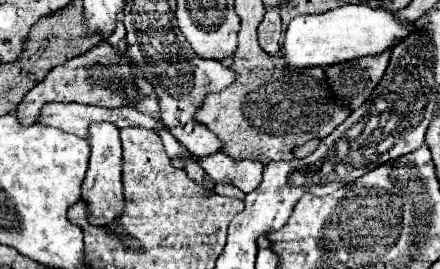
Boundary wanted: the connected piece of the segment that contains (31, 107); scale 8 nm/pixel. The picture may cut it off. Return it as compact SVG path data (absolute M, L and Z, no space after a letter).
M97 44L89 52L65 62L63 66L57 66L41 84L29 90L17 108L17 118L21 124L31 126L39 116L41 104L45 102L79 102L105 108L129 106L139 98L139 92L133 84L133 72L129 66L131 62L127 54L117 52L111 44Z

